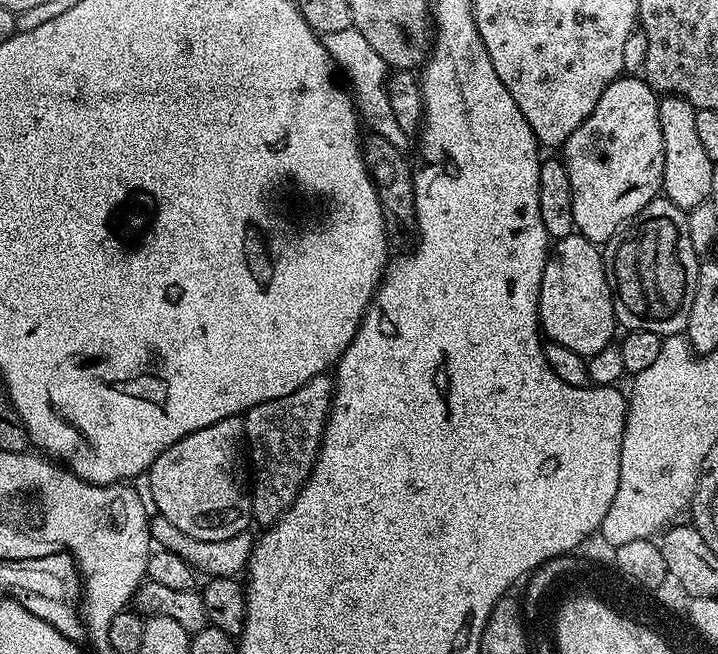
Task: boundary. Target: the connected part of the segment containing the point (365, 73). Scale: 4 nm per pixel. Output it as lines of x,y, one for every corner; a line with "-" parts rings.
353,27
346,30
334,30
334,34
323,34
322,39
324,49
327,50
333,65
339,69
342,76
342,71
344,71
343,79
350,89
359,119
363,123
365,120
372,127
371,131
375,135
386,138
386,142
390,142
390,146
407,153
410,137
404,133
402,126
398,126
398,121
394,118
394,110
390,106
388,97
386,65
384,59
378,54
378,50
374,50
374,46
370,46
370,42
366,42
366,38
362,38
360,31

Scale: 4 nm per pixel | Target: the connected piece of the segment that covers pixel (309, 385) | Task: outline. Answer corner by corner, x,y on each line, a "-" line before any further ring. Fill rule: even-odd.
331,375
310,378
294,394
274,398
254,406
243,413
246,448
250,453
250,491
252,494
252,519
260,526
275,524
279,516
294,502
300,488
307,480
316,457
324,427
328,424
328,411
332,408
334,380

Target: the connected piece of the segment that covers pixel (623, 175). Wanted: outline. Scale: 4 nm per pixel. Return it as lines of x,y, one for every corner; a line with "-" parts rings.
636,74
621,75
619,80
610,82
610,86
602,90
602,98
598,98
598,106
594,106
590,118
586,118
562,146
562,159
570,174
574,194
576,232
597,246
607,244
616,231
637,216
650,201
657,199
661,191
664,147
662,126
658,122
659,109
658,93
646,81

